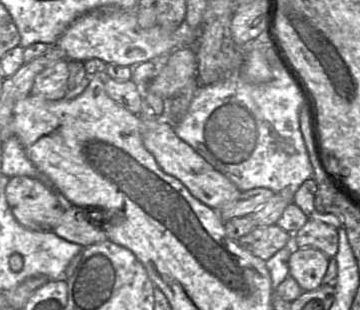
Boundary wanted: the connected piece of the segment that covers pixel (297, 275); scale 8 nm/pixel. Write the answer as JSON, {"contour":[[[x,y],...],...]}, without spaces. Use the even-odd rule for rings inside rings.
{"contour":[[[300,248],[292,252],[289,261],[289,276],[303,292],[317,289],[326,274],[329,258],[315,248]]]}

